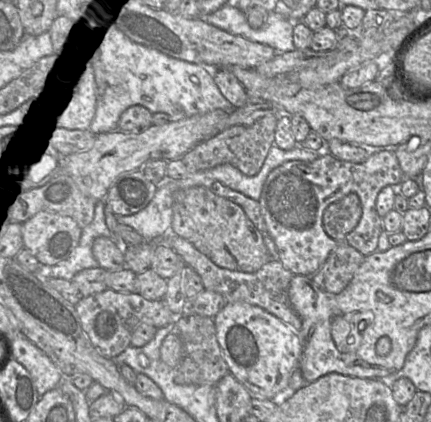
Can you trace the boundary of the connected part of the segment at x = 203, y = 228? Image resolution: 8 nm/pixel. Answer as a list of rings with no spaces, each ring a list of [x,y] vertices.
[[[209,187],[178,190],[173,195],[170,233],[188,240],[221,268],[252,273],[272,260],[262,233],[247,217],[241,206],[215,194]]]

